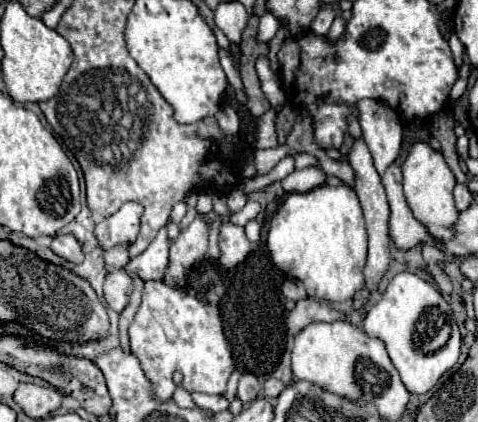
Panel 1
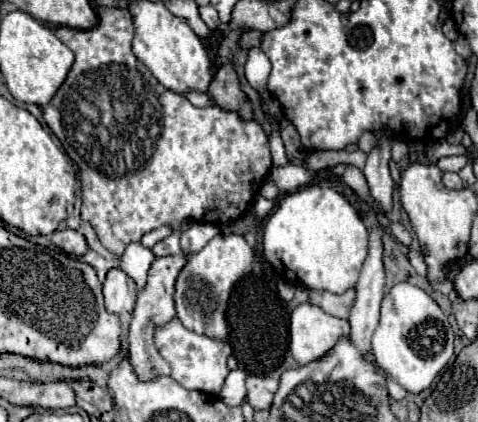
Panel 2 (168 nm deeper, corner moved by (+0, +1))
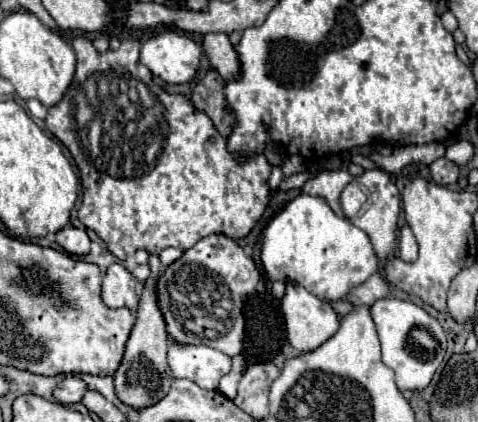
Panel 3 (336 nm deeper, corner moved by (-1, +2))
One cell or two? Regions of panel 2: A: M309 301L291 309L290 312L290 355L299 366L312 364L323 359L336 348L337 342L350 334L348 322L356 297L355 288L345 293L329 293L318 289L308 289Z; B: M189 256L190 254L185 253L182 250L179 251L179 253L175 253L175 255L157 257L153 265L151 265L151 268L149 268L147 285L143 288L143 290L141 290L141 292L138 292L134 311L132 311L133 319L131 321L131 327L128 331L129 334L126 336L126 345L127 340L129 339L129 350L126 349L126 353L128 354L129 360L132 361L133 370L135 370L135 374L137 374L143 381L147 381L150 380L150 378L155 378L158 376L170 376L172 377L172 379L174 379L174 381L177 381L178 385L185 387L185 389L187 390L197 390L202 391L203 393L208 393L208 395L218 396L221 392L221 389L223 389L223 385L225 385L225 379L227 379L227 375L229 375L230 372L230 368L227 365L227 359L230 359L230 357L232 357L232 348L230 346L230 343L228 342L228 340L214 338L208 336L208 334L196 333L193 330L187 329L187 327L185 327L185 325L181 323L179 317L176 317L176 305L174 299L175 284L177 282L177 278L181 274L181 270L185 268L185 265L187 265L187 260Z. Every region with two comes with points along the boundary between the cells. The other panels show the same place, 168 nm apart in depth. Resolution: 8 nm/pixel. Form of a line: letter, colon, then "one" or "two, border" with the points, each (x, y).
A: two, border (308, 303), (314, 304), (333, 316), (347, 320)
B: two, border (175, 316), (163, 323), (157, 324), (153, 328), (154, 347), (170, 366), (170, 375)

